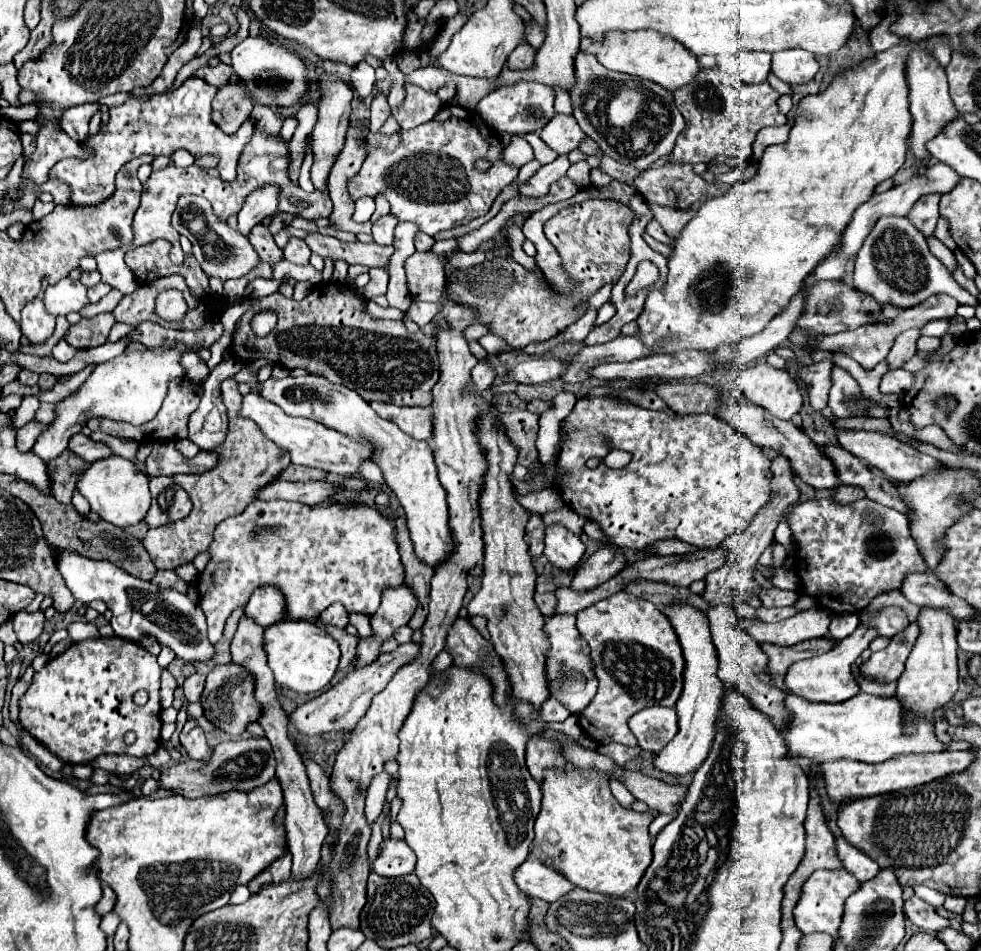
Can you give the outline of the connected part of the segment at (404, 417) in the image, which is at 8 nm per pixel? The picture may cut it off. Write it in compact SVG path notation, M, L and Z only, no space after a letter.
M372 402L370 404L378 416L392 420L398 424L402 432L416 440L430 440L432 438L432 412L428 408L410 408L410 406L396 406L386 402Z

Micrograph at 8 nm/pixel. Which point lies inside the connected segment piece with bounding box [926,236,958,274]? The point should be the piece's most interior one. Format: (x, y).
(946, 256)

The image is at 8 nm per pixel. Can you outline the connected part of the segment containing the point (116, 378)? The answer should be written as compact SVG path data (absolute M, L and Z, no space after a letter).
M176 344L172 348L152 348L152 350L142 348L142 350L134 350L134 352L116 356L104 364L96 364L90 378L74 394L70 394L68 398L64 398L60 402L60 406L56 410L58 412L56 420L36 440L36 446L32 448L32 452L36 456L44 458L46 462L54 460L56 456L60 456L60 452L66 450L70 436L80 432L80 428L86 424L88 418L102 416L102 418L122 420L132 426L150 422L162 406L162 400L168 390L168 380L184 376L184 368L180 366L180 352L184 352L184 350L196 350L204 360L210 358L208 348Z

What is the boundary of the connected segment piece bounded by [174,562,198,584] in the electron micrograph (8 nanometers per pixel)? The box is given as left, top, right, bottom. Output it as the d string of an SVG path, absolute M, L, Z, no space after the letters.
M190 562L190 564L182 564L182 566L176 568L174 572L176 572L184 582L188 582L188 584L192 584L192 582L196 580L196 576L198 576L198 570L194 568L192 562Z

